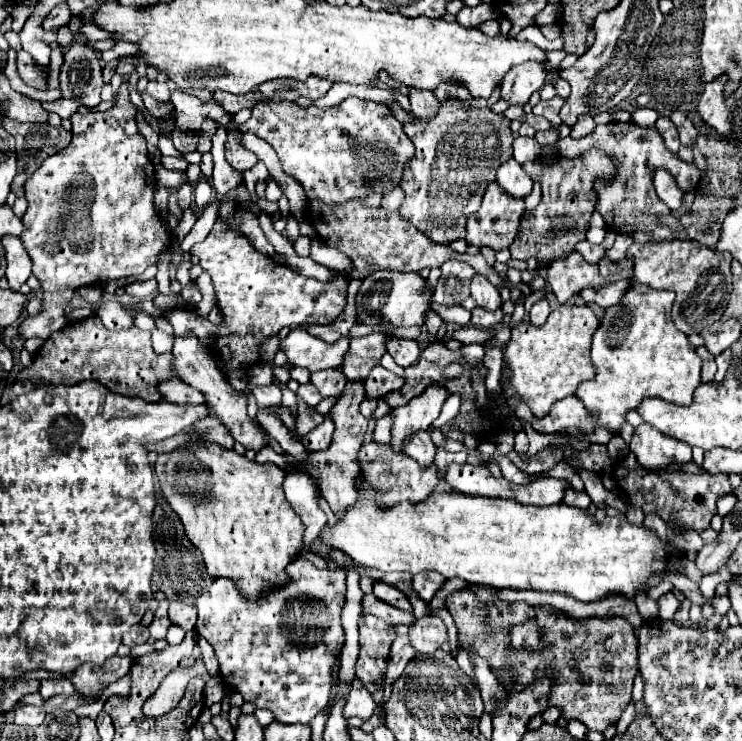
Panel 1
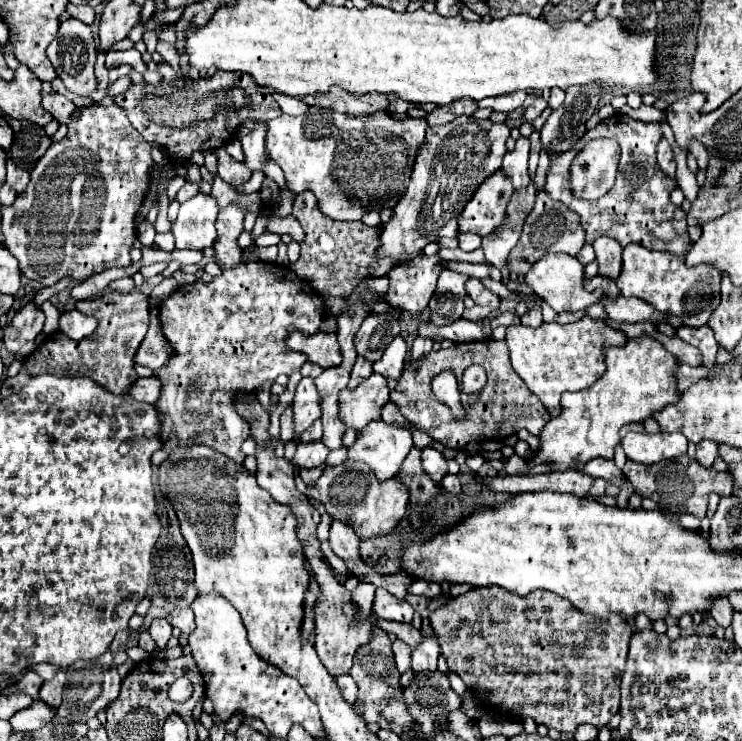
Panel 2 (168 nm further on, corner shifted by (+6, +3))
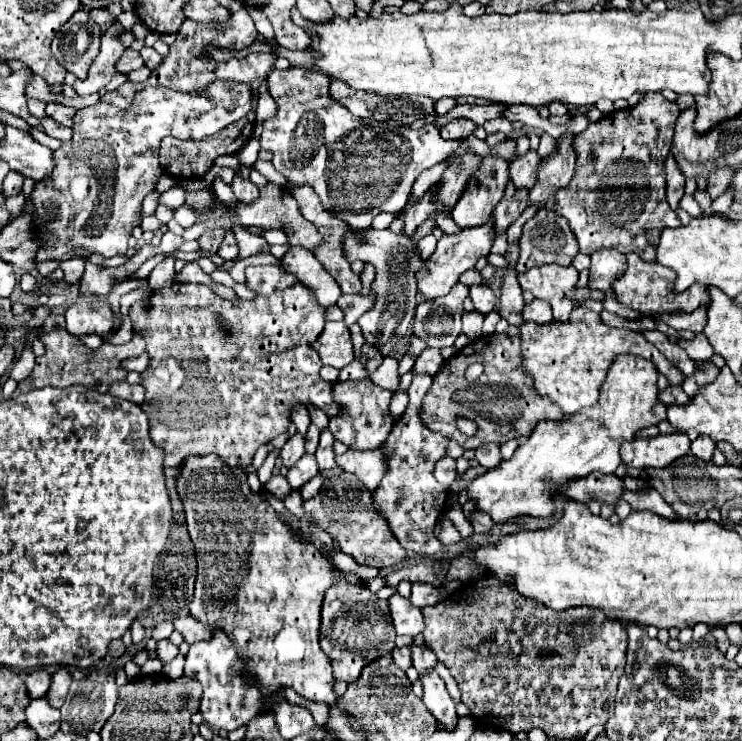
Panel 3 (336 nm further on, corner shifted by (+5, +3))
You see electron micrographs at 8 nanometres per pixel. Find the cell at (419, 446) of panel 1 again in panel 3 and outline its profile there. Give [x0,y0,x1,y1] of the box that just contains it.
[435,456,457,486]

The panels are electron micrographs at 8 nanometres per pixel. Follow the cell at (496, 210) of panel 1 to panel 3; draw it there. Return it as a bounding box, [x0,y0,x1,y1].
[453,156,509,228]

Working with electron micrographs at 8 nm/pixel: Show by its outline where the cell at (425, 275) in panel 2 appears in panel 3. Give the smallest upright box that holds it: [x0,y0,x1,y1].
[417,216,495,298]

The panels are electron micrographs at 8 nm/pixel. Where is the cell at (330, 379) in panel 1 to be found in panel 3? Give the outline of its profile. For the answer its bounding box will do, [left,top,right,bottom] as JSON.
[279,434,305,468]

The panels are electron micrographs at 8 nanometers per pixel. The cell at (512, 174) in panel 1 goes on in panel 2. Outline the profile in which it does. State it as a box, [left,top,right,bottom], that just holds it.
[502,136,530,190]

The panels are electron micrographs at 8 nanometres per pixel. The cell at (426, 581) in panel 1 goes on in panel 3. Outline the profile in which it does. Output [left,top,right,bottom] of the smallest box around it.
[411,582,439,608]

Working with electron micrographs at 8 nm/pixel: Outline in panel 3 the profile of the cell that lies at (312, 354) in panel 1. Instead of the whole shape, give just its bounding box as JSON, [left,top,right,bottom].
[313,322,353,368]

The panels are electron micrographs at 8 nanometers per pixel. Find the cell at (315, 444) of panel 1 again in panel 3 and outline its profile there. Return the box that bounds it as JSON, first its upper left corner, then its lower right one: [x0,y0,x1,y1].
[287,454,317,490]

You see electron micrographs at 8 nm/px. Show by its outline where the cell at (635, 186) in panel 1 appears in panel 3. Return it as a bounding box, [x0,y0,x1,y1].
[547,92,681,262]

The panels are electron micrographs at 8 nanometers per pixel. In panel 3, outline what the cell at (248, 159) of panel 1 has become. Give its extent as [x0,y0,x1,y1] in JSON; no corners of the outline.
[231,176,259,204]

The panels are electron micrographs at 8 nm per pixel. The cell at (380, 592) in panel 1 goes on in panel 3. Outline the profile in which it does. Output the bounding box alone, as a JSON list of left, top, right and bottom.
[389,594,423,638]

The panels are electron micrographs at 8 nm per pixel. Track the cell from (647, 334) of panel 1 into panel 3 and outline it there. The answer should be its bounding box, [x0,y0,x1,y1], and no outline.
[467,356,667,524]

